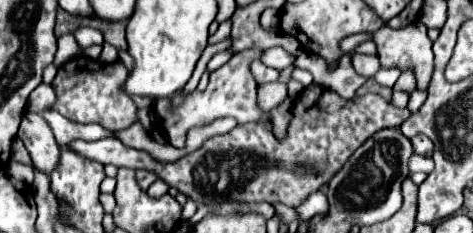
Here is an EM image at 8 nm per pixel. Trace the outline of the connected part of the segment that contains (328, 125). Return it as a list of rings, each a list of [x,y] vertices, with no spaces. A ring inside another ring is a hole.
[[[312,83],[296,99],[292,115],[288,137],[282,143],[272,135],[268,123],[252,123],[236,127],[226,135],[210,137],[200,149],[178,159],[176,163],[156,163],[148,153],[126,147],[116,137],[98,141],[76,139],[66,147],[102,165],[110,163],[116,167],[154,171],[170,187],[176,187],[196,203],[214,205],[220,201],[280,201],[288,207],[298,207],[310,193],[322,189],[366,139],[380,129],[400,127],[410,117],[410,111],[396,109],[392,103],[374,93],[346,101],[334,91]]]

